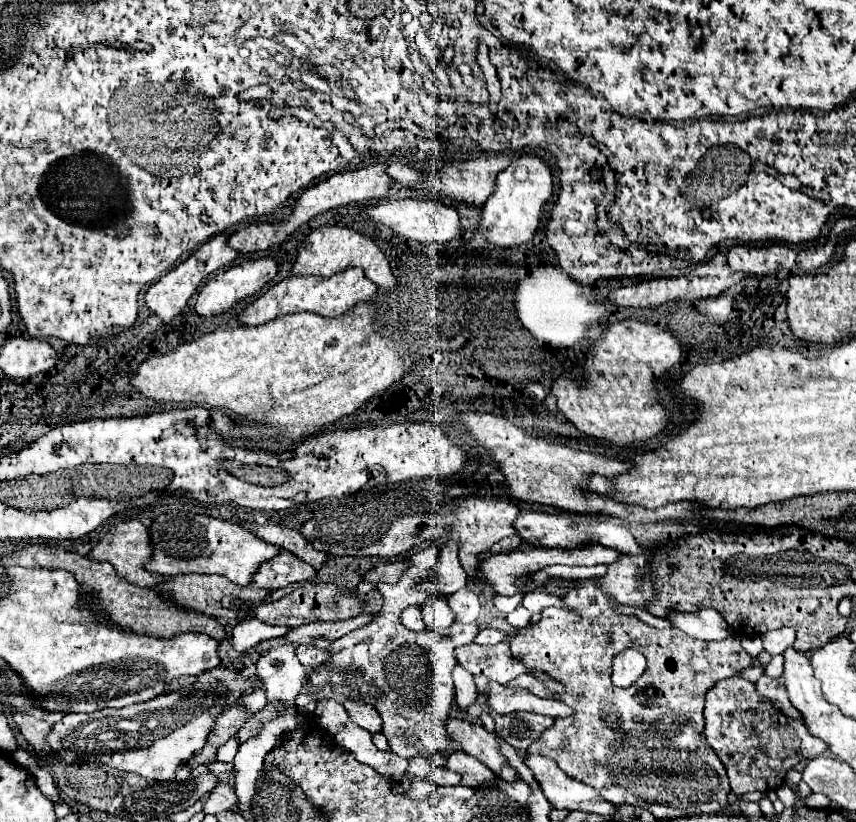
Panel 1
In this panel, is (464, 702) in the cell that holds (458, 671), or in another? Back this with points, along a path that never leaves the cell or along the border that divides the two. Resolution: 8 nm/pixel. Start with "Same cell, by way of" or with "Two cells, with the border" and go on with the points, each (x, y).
Same cell, by way of (465, 687)

